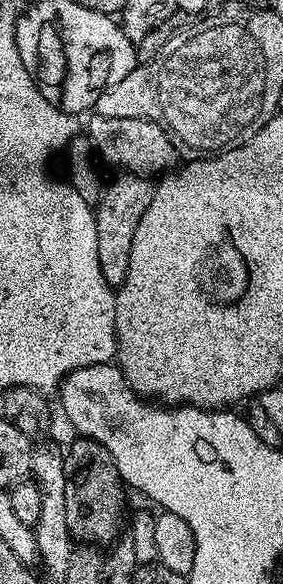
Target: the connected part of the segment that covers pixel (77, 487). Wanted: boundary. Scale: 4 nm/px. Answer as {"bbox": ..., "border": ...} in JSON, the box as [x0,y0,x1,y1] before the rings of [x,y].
{"bbox":[63,437,128,545],"border":[[[79,437],[76,440],[71,448],[66,448],[63,456],[65,525],[80,544],[110,545],[120,538],[119,526],[123,523],[123,506],[127,503],[128,492],[109,449],[92,439]]]}

